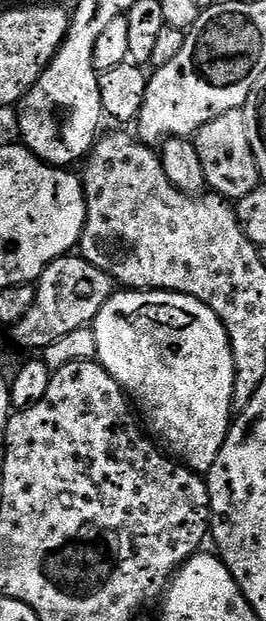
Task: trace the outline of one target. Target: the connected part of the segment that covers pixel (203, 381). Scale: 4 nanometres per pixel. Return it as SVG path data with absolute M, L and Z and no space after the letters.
M160 289L141 291L129 296L115 293L93 320L91 328L98 346L96 362L105 367L113 380L131 393L136 402L137 399L141 402L142 409L149 414L152 434L162 435L169 442L168 450L180 462L198 473L212 472L221 446L229 435L229 411L234 410L233 350L229 335L215 312L195 297Z

